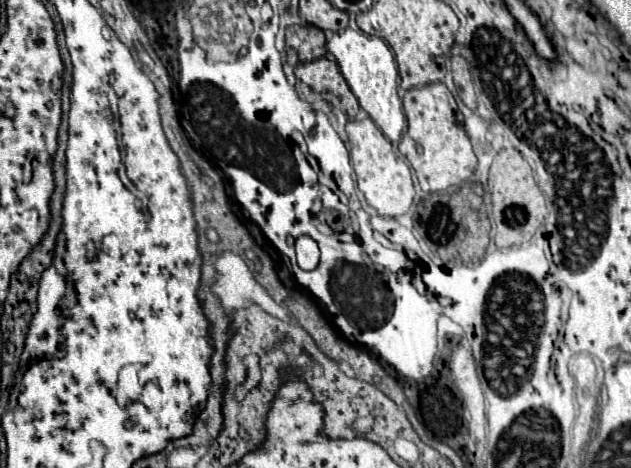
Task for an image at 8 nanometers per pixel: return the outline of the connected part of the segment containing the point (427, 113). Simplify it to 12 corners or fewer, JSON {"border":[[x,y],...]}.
{"border":[[444,83],[402,97],[400,153],[424,191],[470,177],[476,155]]}

